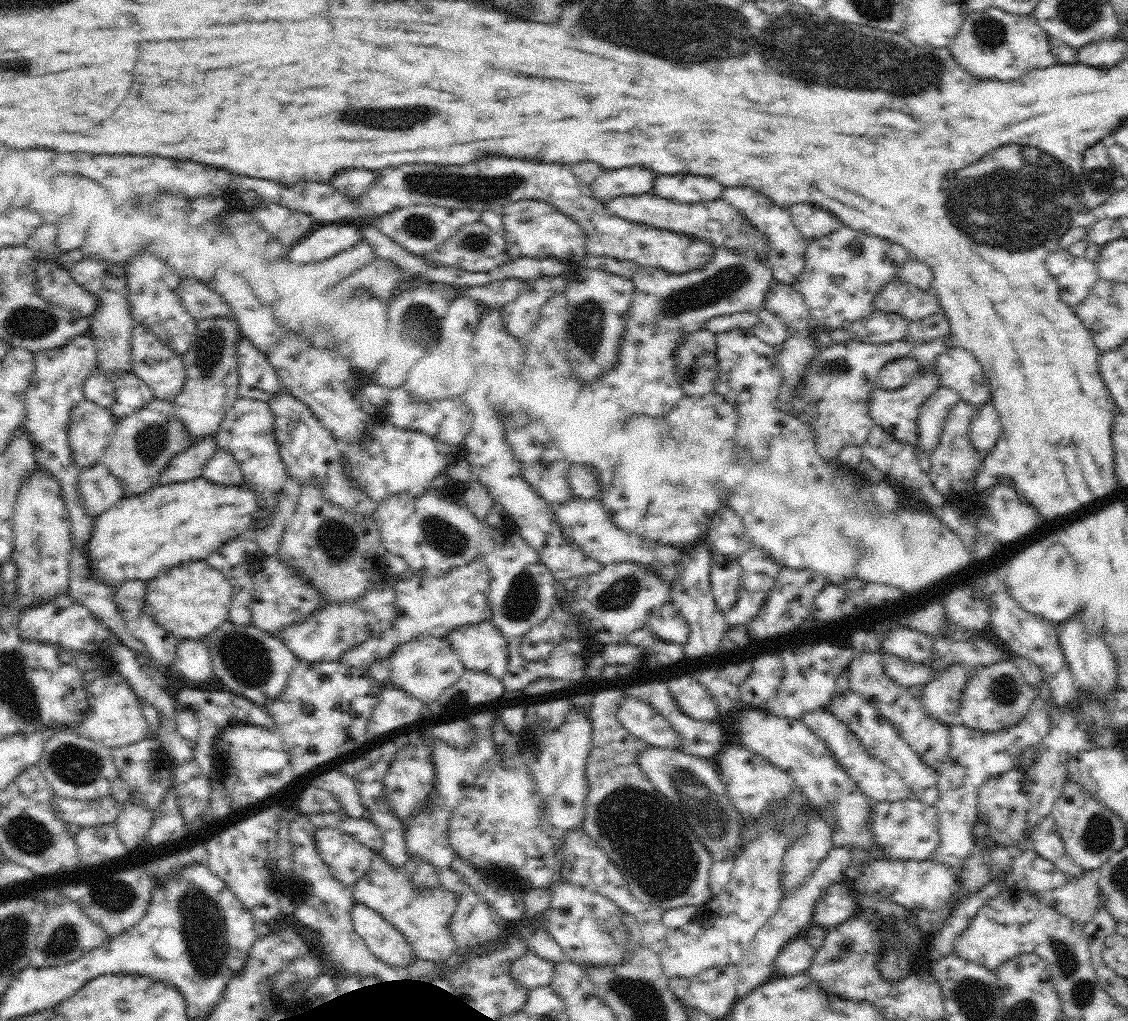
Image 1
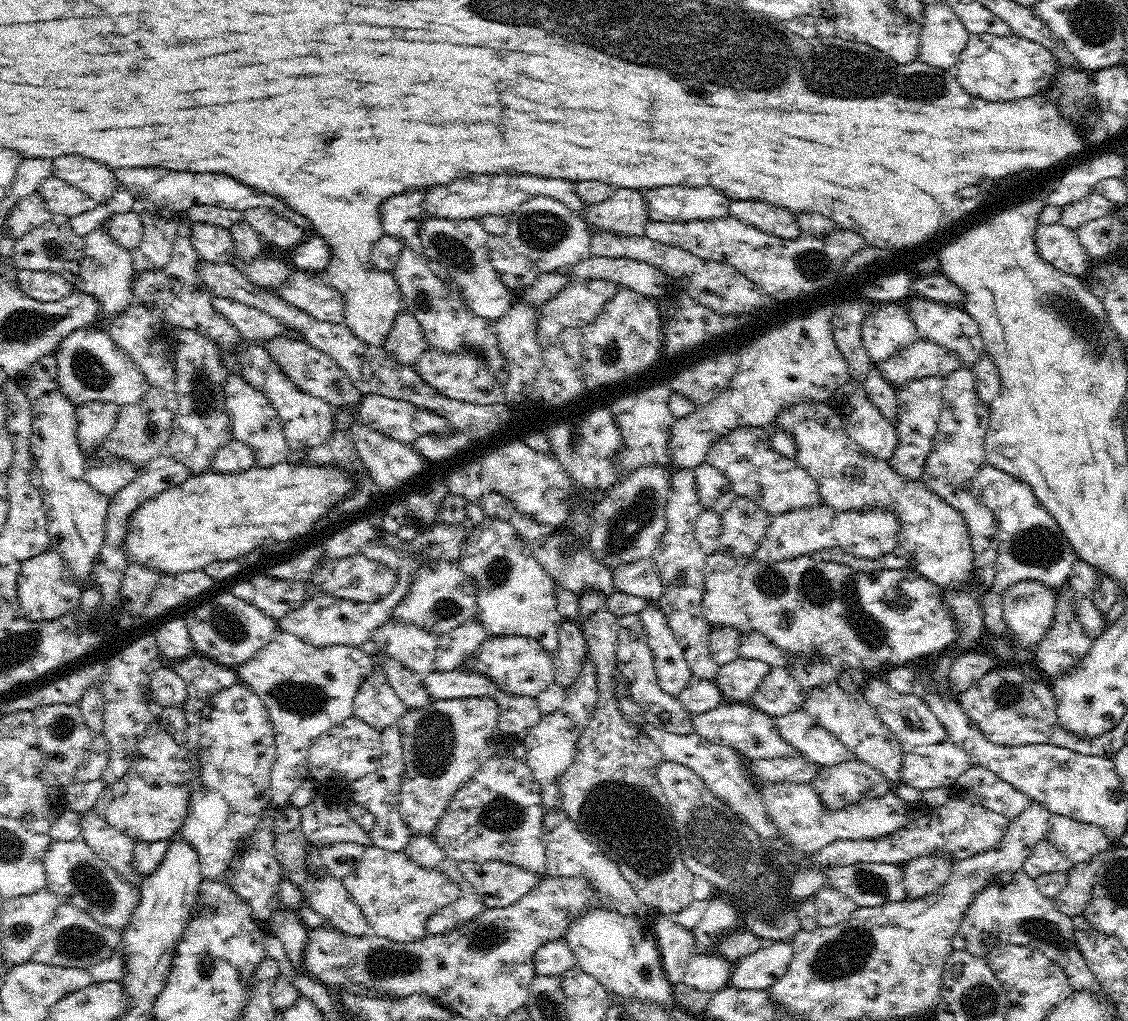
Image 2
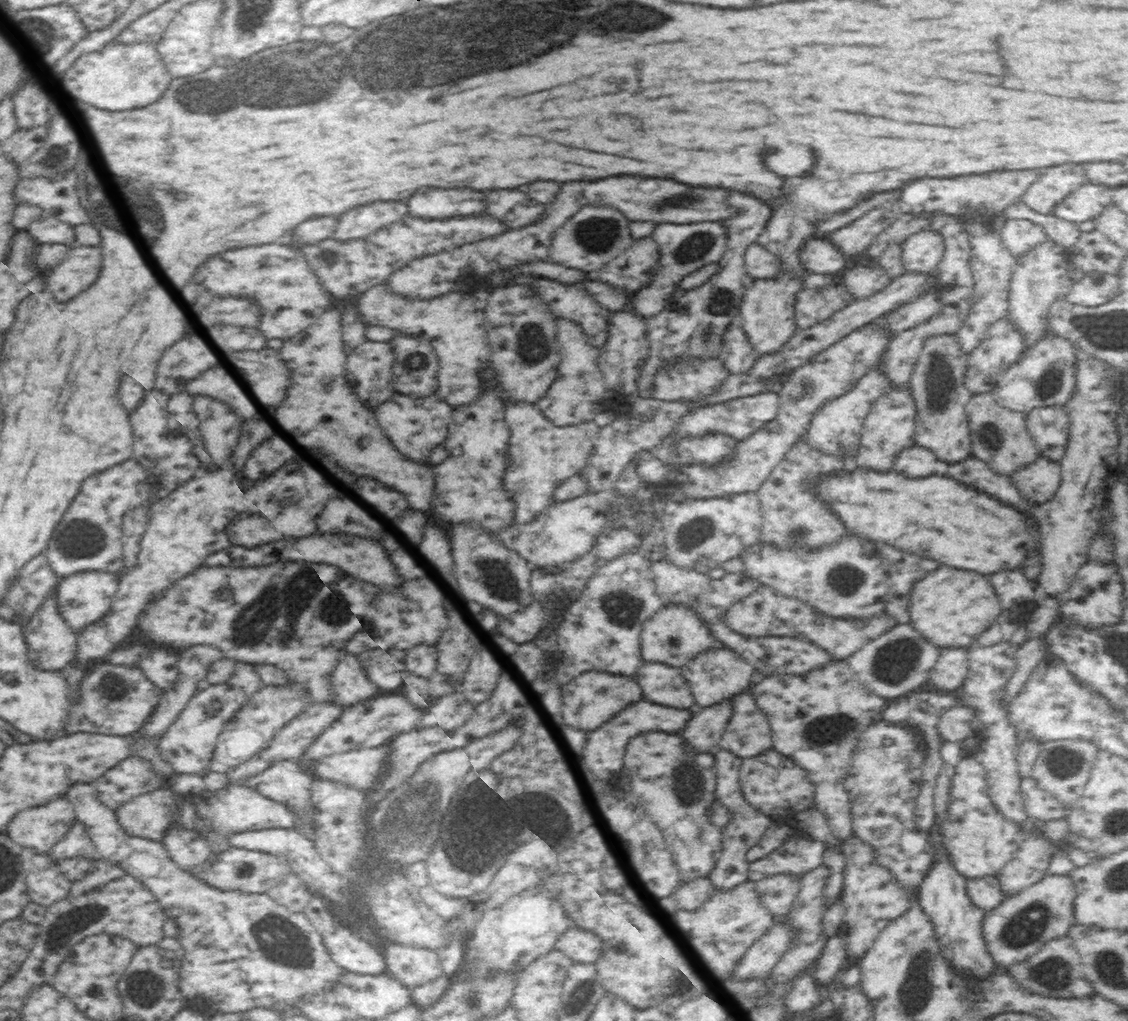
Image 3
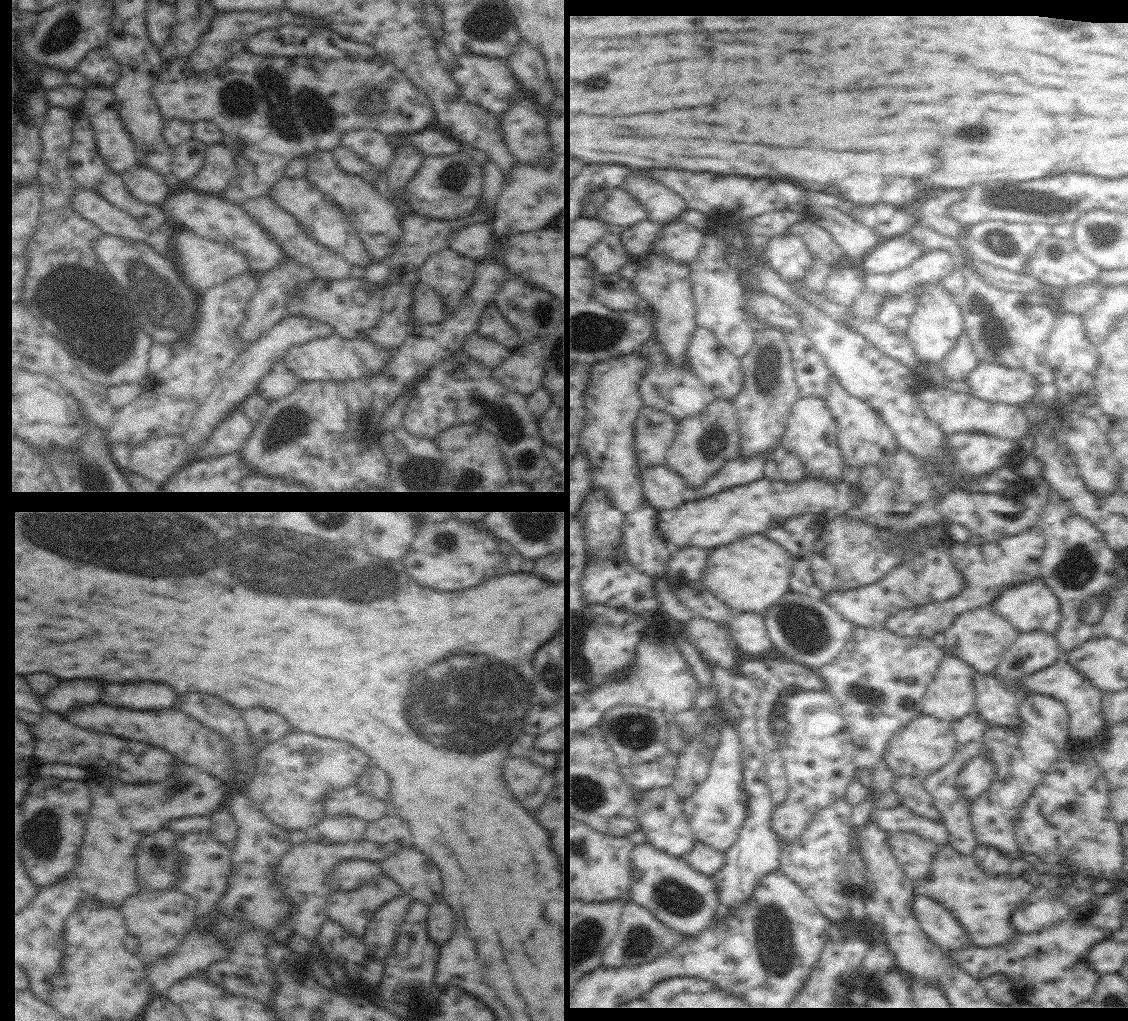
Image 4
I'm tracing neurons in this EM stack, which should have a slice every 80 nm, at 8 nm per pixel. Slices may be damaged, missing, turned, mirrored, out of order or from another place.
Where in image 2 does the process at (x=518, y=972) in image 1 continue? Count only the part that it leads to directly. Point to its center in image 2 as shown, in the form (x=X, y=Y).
(x=555, y=958)

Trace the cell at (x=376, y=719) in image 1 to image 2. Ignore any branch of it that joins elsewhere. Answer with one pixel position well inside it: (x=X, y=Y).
(x=378, y=704)

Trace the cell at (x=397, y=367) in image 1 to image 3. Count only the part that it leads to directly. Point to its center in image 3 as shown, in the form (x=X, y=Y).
(x=736, y=355)

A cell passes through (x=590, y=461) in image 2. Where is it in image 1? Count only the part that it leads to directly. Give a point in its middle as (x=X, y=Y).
(x=667, y=308)

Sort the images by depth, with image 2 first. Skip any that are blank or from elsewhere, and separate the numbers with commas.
2, 3, 4, 1

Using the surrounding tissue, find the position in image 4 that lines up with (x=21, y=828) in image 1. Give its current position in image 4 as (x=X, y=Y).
(x=576, y=789)

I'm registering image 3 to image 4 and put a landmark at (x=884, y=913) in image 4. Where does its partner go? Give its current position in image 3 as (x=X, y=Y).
(x=807, y=951)

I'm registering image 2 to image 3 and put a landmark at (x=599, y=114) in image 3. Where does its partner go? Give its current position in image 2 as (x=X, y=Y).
(x=539, y=108)

